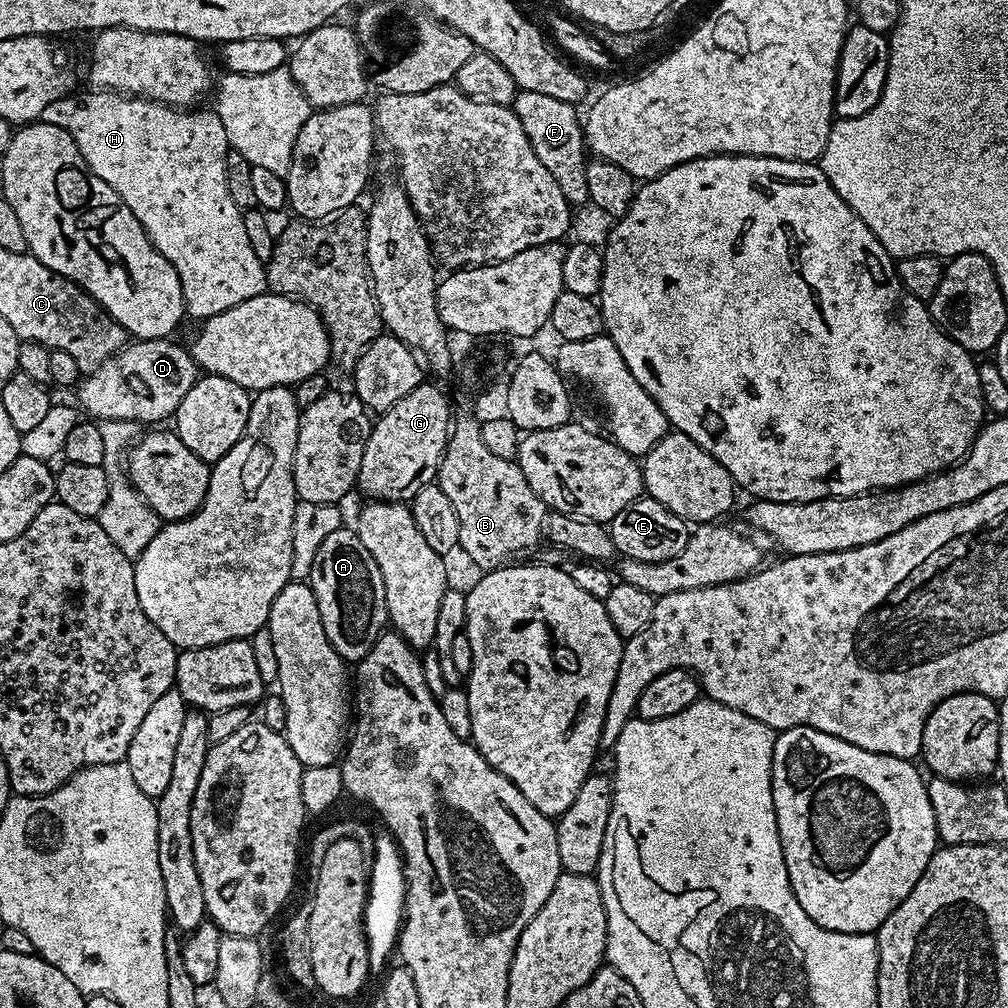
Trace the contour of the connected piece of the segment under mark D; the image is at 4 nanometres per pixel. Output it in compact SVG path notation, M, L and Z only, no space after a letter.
M160 337L158 339L148 339L148 340L139 340L133 341L128 345L125 345L124 349L120 352L116 352L115 355L111 356L110 359L107 359L106 362L102 364L98 368L98 370L94 373L89 373L85 375L79 386L77 387L78 390L78 402L77 405L83 410L83 408L87 411L85 412L89 417L99 421L106 421L106 420L133 420L137 424L143 424L143 422L160 422L166 418L171 419L181 404L182 399L190 392L193 386L196 384L200 377L200 368L196 364L195 360L190 354L190 351L187 347L183 348L176 344L175 339L169 337Z

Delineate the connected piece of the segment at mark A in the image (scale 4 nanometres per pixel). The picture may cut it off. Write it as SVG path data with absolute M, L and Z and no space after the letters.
M348 526L334 530L318 547L306 580L316 595L326 638L340 659L358 662L366 658L380 633L385 631L389 619L382 570L378 562L370 558L370 550L362 546L362 538L358 538L358 534Z

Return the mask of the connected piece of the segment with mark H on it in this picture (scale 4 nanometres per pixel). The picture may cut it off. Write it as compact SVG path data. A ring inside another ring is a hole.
M287 67L249 76L229 72L221 77L215 93L216 112L221 121L212 112L192 112L196 110L185 110L115 90L92 90L89 96L73 95L55 100L40 115L43 123L69 132L88 169L98 174L98 178L109 184L118 198L130 206L153 246L174 266L182 282L185 309L199 318L218 315L266 292L265 265L254 254L250 238L246 238L244 212L234 198L230 198L230 190L226 190L224 155L230 151L231 145L252 166L263 166L265 170L274 170L274 174L287 177L298 134L305 131L310 120L309 102Z

